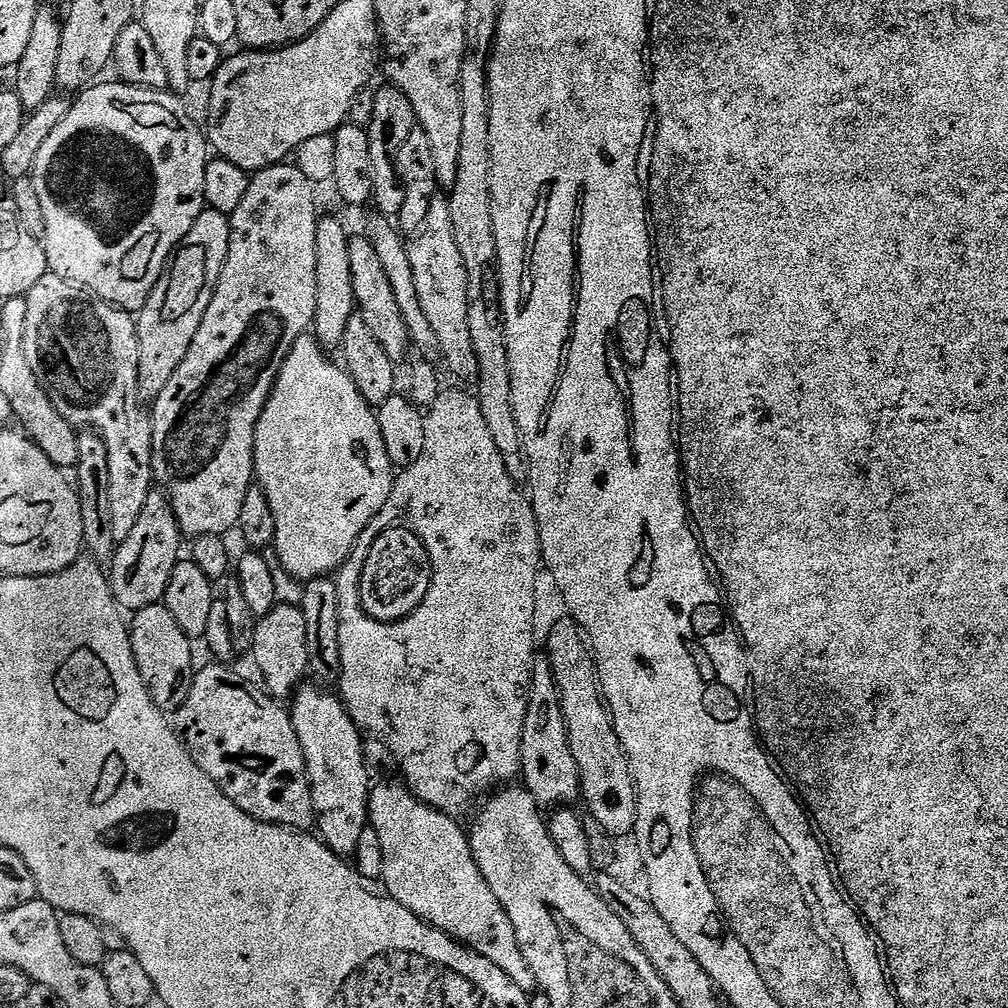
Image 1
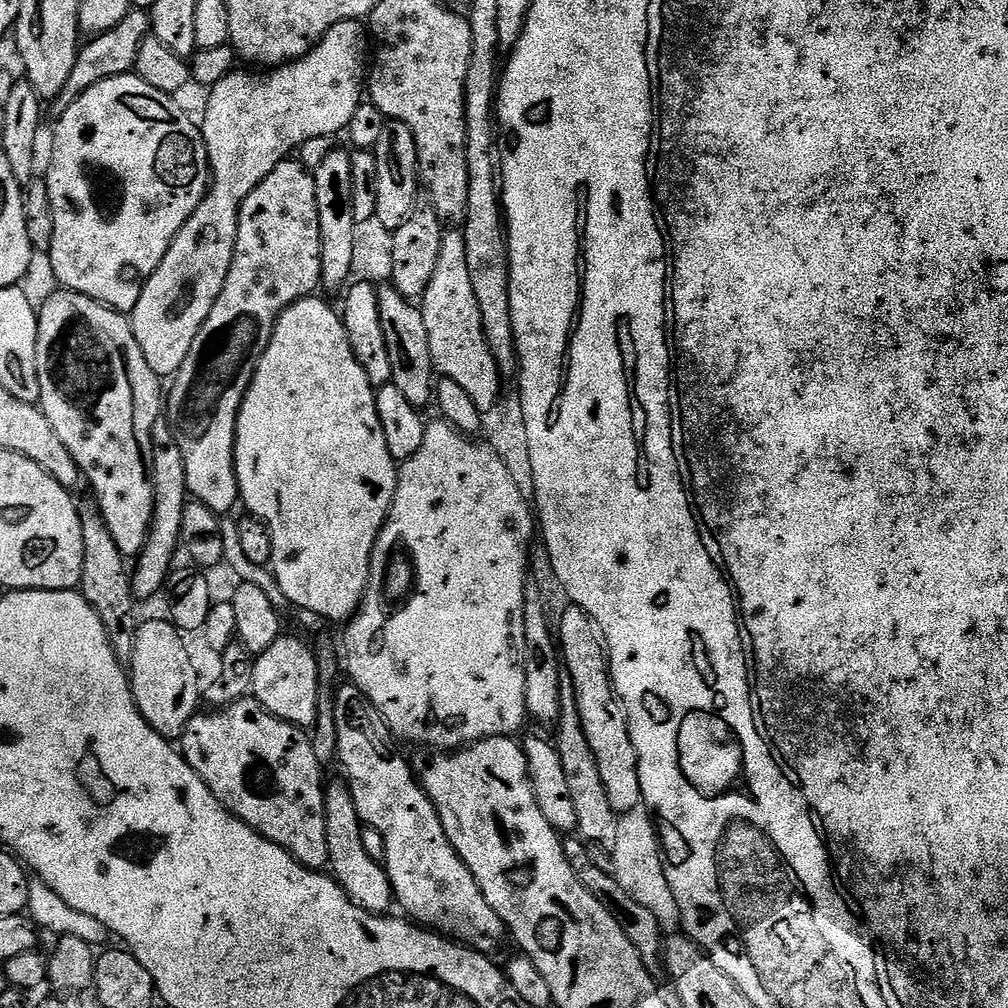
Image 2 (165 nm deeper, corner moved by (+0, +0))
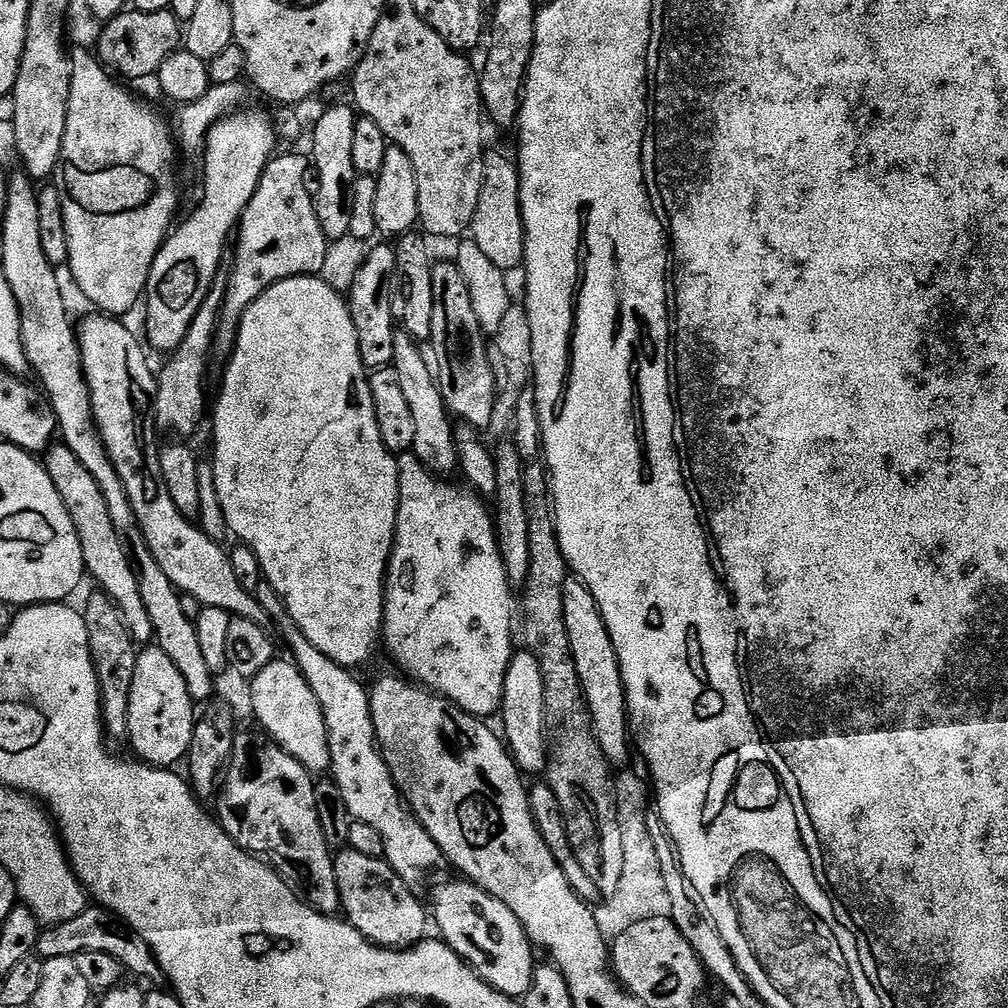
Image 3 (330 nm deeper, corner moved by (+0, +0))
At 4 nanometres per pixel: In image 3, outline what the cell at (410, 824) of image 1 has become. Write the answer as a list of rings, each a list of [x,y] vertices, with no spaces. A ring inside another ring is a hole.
[[[264,590],[259,593],[258,599],[262,610],[266,610],[269,621],[273,625],[276,623],[281,638],[288,643],[288,648],[292,651],[291,659],[300,667],[300,673],[304,675],[306,682],[310,682],[310,690],[314,690],[318,706],[322,706],[332,759],[330,772],[338,790],[342,790],[346,810],[353,820],[361,820],[378,830],[384,847],[383,859],[387,860],[388,865],[406,883],[416,886],[424,872],[430,871],[436,863],[441,863],[440,848],[402,803],[398,786],[386,766],[379,744],[376,743],[369,689],[366,684],[364,688],[355,671],[342,667],[326,654],[322,654],[322,650],[318,650],[318,646],[314,646],[314,642],[310,642],[310,638],[302,634],[300,627],[288,616],[284,597],[271,590]]]

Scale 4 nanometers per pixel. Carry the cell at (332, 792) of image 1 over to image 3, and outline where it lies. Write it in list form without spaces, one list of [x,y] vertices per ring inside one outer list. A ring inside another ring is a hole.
[[[345,846],[335,853],[334,878],[338,878],[338,894],[343,915],[348,923],[354,925],[371,944],[377,944],[379,948],[399,950],[412,948],[425,939],[427,932],[424,931],[427,930],[428,924],[430,928],[429,913],[426,911],[425,905],[423,908],[419,898],[412,893],[415,891],[388,865],[387,860],[378,856],[358,854],[358,850]]]

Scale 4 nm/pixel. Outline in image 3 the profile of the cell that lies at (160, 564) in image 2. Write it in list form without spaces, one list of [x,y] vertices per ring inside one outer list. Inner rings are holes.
[[[220,270],[216,273],[215,280],[212,281],[212,288],[209,289],[208,293],[206,294],[204,301],[200,306],[198,306],[198,312],[194,314],[194,320],[190,322],[190,328],[186,330],[186,338],[182,338],[182,342],[179,344],[174,351],[167,357],[168,360],[164,364],[164,369],[159,369],[158,375],[156,376],[156,391],[154,393],[154,416],[155,419],[158,421],[159,427],[161,429],[169,428],[172,432],[192,432],[195,430],[196,427],[200,424],[200,419],[205,419],[206,416],[206,408],[204,412],[204,379],[208,376],[208,360],[211,361],[213,359],[212,354],[212,339],[216,337],[216,327],[220,325],[220,311],[222,310],[222,306],[224,305],[224,295],[226,294],[226,286],[228,285],[228,272],[224,270]]]

